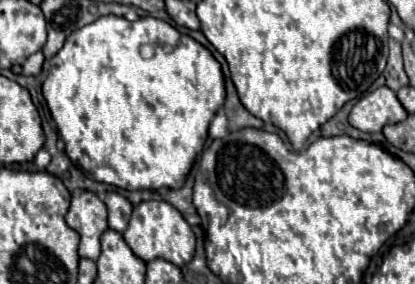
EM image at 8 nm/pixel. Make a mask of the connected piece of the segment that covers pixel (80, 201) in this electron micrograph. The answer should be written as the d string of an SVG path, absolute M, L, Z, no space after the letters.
M78 191L72 197L66 223L80 235L80 257L96 261L100 255L100 237L108 229L104 201L92 191Z

